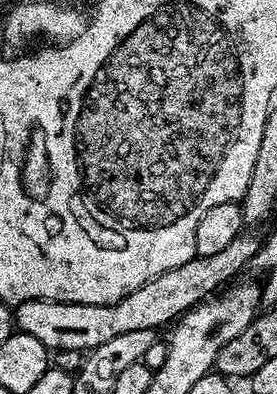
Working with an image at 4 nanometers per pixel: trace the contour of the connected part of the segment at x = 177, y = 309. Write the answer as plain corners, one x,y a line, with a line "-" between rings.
248,233
237,235
235,241
231,241
231,245
226,245
220,253
198,255
197,258
187,261
187,265
179,265
179,269
167,269
167,273
147,281
147,285
139,285
135,293
127,293
127,297
111,305
83,305
56,303
53,299
28,299
16,304
16,330
22,335
35,337
35,341
50,349
88,353
103,345
103,341
111,341
111,337
120,337
123,333
132,333
134,329
157,331
162,329
161,327
168,328
195,304
218,294
226,285
232,284
238,278
236,275
244,267
248,268
252,264
261,244
260,238
256,239

